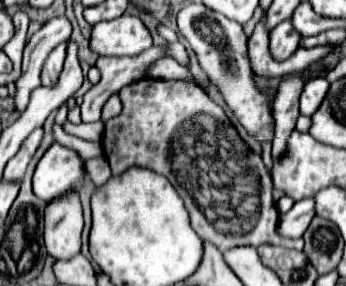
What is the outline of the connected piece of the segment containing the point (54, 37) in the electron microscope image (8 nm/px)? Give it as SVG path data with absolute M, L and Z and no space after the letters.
M52 18L48 24L44 24L38 32L34 32L24 48L24 60L22 60L22 76L16 82L16 110L24 112L28 106L30 94L34 88L40 86L40 70L44 64L44 58L50 54L54 46L60 42L68 42L72 34L72 26L66 18Z

